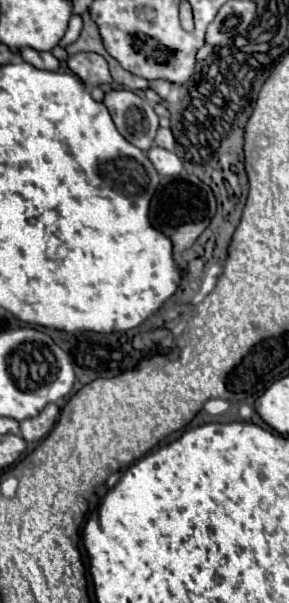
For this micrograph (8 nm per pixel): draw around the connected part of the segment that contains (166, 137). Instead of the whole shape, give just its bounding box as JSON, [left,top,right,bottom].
[154,129,176,151]

